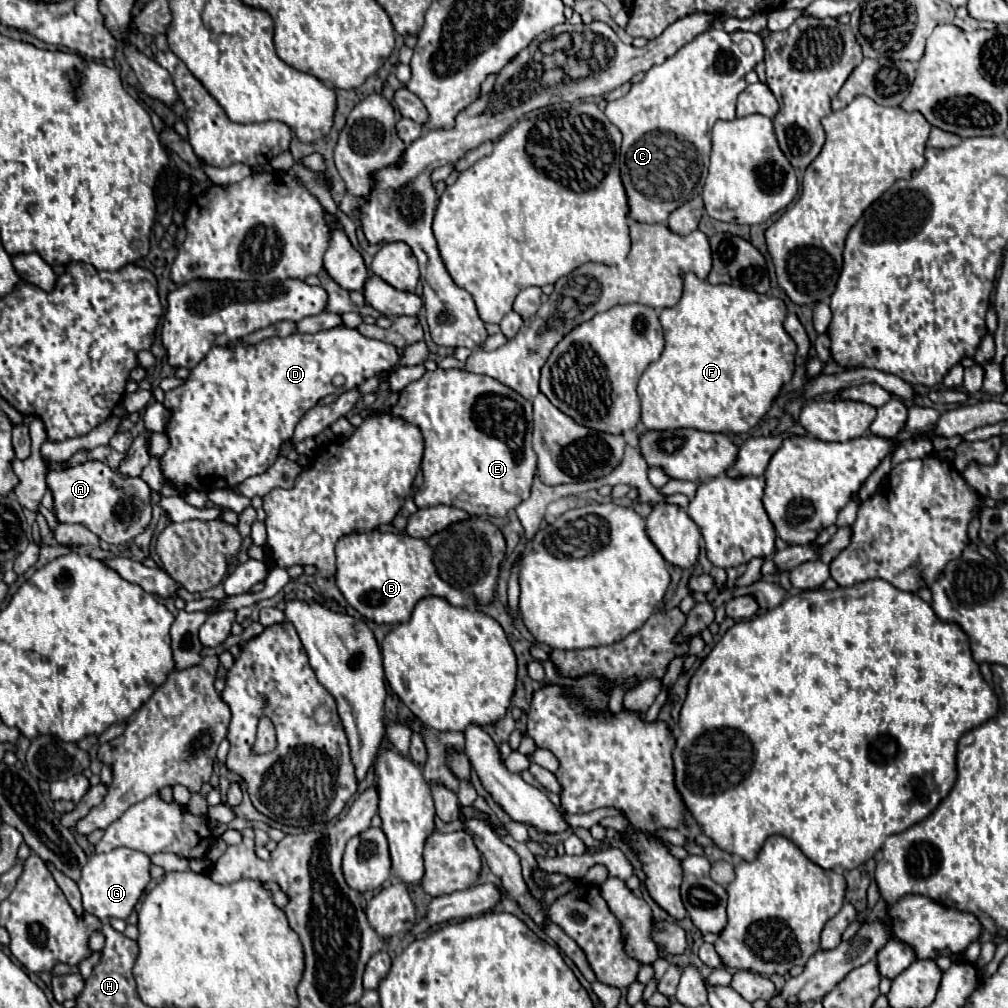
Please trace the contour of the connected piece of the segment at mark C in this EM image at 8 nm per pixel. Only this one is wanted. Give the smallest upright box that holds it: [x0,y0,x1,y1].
[607,27,763,223]

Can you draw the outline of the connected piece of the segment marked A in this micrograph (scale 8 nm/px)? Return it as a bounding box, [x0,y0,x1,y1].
[45,461,151,545]

